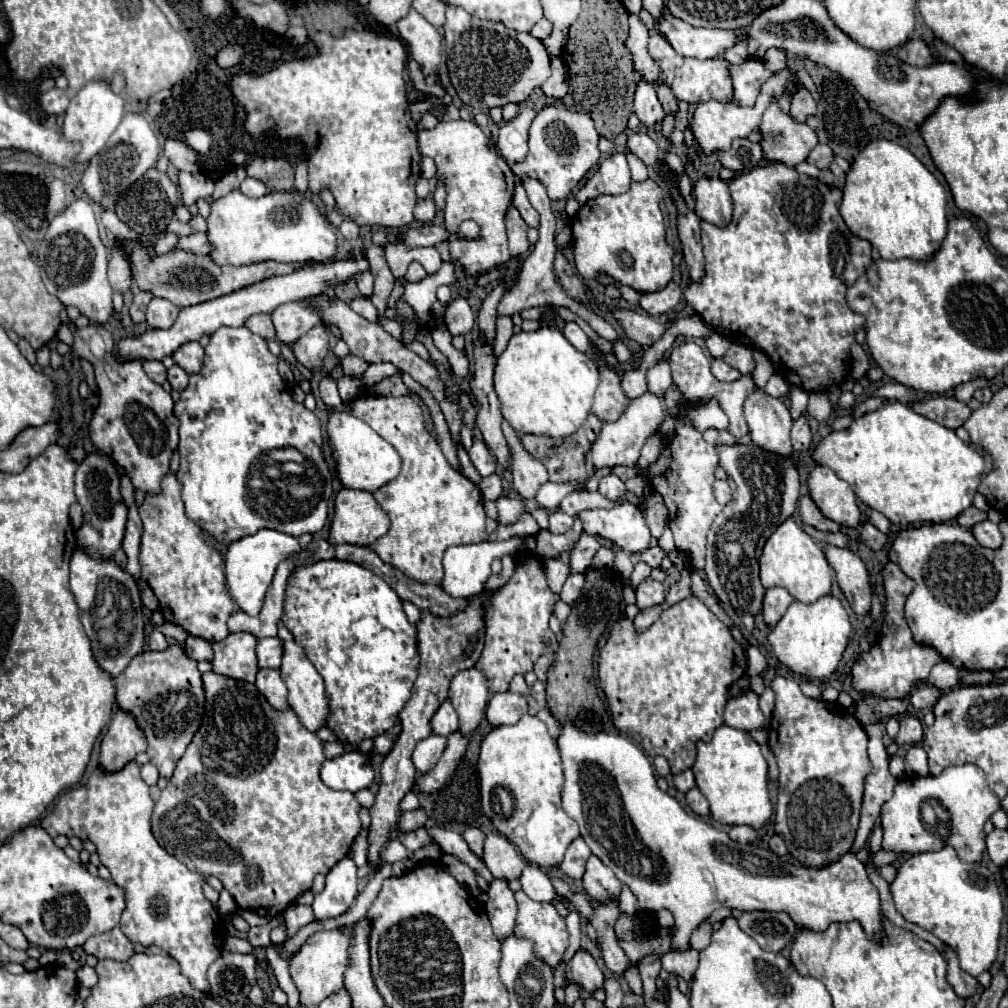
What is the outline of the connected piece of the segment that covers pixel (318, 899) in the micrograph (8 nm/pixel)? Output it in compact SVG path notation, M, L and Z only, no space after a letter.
M343 858L325 878L325 888L315 896L311 908L315 918L333 918L349 910L357 898L357 868L351 858Z

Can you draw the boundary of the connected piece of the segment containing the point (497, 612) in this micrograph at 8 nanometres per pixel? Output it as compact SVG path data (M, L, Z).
M521 554L511 580L487 602L485 652L481 652L475 666L487 674L491 692L507 692L515 674L531 672L539 656L553 656L557 652L559 642L547 626L557 602L559 596L547 586L543 562L531 554Z

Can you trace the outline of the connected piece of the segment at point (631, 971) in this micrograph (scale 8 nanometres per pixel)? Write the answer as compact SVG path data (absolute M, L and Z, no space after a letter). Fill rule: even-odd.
M627 968L627 972L625 972L625 980L627 980L627 984L629 984L629 988L635 992L635 994L639 994L639 996L643 996L643 982L641 982L641 976L639 976L639 970L637 968Z

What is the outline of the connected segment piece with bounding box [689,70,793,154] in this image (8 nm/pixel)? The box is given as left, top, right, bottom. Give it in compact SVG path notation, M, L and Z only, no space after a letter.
M783 70L783 72L777 72L771 80L767 80L763 84L763 90L757 98L757 104L753 108L739 108L735 104L719 104L715 100L709 100L709 102L703 102L695 108L695 114L693 114L693 120L689 124L697 144L699 144L699 150L703 154L713 154L713 152L719 152L719 150L727 150L731 148L731 142L735 138L745 138L749 132L757 130L759 122L761 122L761 114L765 112L765 108L769 106L771 98L779 98L783 94L783 88L785 88L785 82L787 78L791 76L793 72L791 70Z

